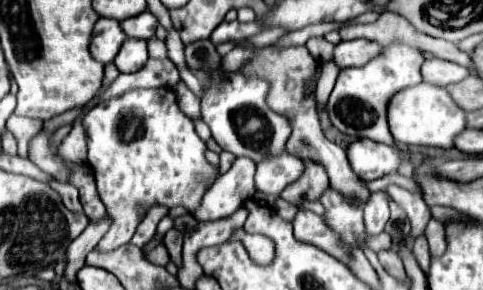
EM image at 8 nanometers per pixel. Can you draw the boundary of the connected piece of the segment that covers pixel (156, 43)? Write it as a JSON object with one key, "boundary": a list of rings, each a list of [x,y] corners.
{"boundary":[[[148,38],[148,50],[150,50],[150,58],[168,58],[166,56],[166,44],[160,38]]]}

